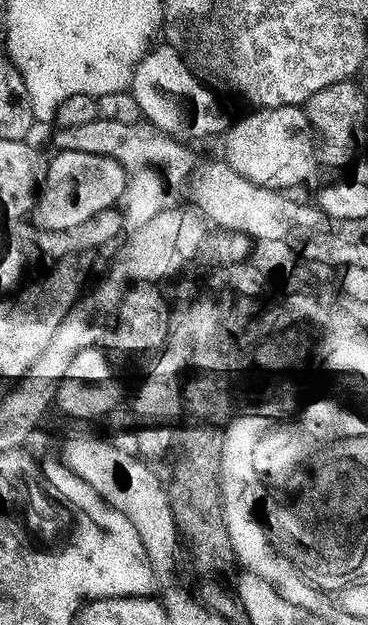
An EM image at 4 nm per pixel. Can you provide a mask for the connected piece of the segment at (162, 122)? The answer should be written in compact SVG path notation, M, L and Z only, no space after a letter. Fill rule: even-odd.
M156 45L145 53L132 71L130 96L147 122L181 141L193 141L203 135L219 136L230 126L230 119L224 116L222 108L208 107L207 89L174 48Z

